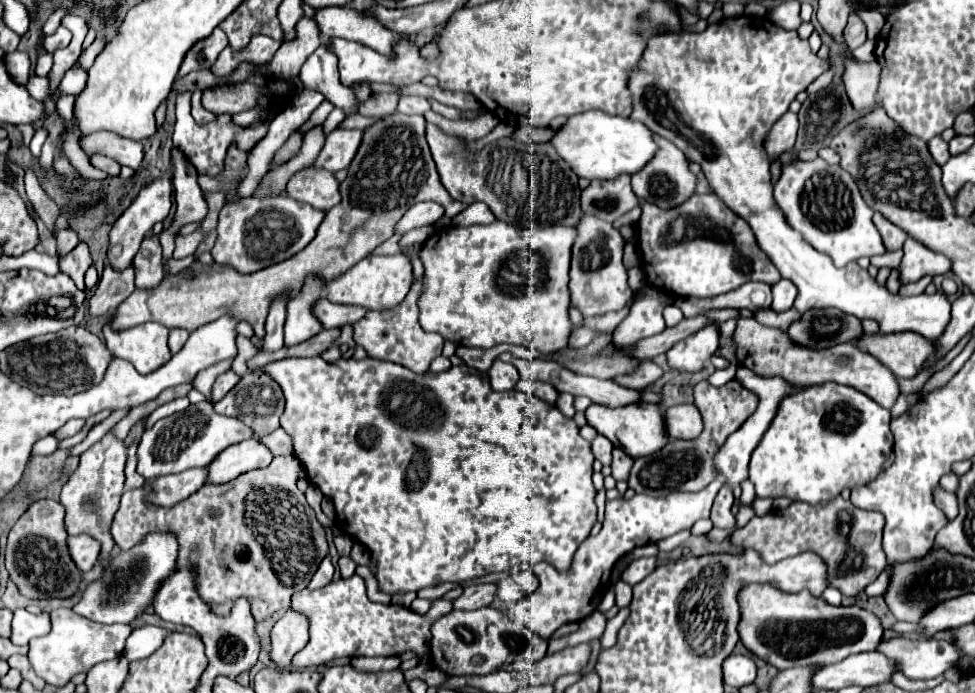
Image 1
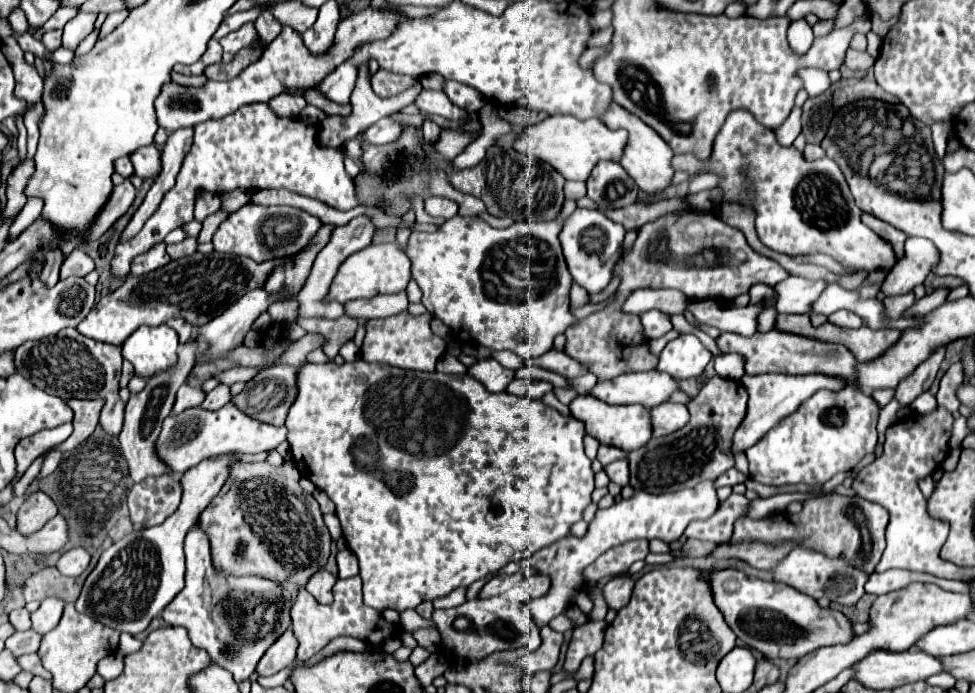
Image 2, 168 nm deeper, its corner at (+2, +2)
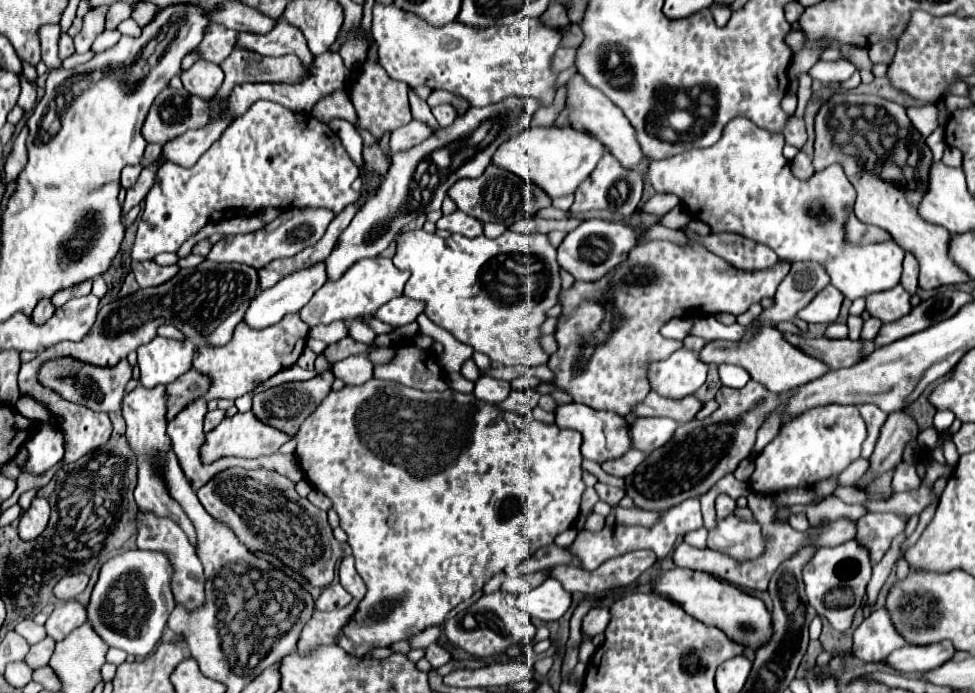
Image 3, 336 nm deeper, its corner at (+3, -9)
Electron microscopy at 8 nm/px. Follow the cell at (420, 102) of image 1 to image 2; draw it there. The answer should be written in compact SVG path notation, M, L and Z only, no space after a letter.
M422 90L420 96L416 98L416 106L426 114L438 114L448 120L460 120L466 116L466 112L454 106L448 100L448 96L440 90Z

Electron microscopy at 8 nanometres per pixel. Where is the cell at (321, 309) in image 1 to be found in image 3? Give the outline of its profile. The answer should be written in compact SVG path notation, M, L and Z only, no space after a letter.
M401 295L401 297L391 299L391 301L385 303L383 307L379 307L379 309L373 313L373 317L379 319L379 321L383 321L383 323L387 323L387 325L399 327L399 325L413 323L421 311L423 311L423 303Z

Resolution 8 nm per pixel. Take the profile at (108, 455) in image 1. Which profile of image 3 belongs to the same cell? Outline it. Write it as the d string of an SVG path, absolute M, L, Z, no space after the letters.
M61 357L61 359L45 361L39 367L37 379L43 387L51 389L53 393L61 395L63 399L71 403L79 403L79 405L91 407L93 411L101 411L101 413L117 413L121 411L121 399L125 393L125 385L131 379L131 367L127 359L119 361L113 367L95 367L91 363L83 363L73 357Z

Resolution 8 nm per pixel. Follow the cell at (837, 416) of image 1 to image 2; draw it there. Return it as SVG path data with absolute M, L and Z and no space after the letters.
M846 386L840 392L820 390L812 398L808 398L794 414L784 418L778 426L774 426L766 436L762 436L752 448L746 450L750 462L750 478L760 484L784 486L784 484L816 484L826 482L838 472L850 472L866 454L874 452L878 442L878 406L870 394L864 394L856 386Z

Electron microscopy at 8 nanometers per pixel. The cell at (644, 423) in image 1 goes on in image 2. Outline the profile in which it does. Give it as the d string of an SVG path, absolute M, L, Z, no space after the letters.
M576 396L570 402L570 414L586 424L586 434L596 438L600 444L616 446L626 452L632 452L636 448L642 448L650 438L652 438L652 426L650 426L650 416L648 410L640 404L632 406L610 406L594 396Z

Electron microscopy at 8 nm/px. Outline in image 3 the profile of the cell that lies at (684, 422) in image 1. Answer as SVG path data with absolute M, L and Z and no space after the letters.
M639 417L631 423L633 449L651 453L663 447L673 437L677 427L677 421L667 417Z

